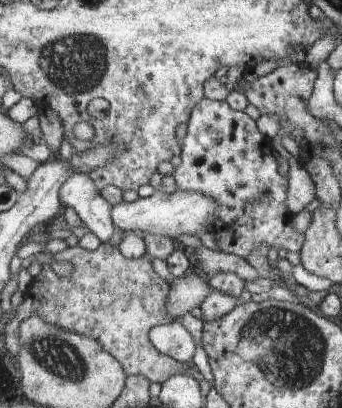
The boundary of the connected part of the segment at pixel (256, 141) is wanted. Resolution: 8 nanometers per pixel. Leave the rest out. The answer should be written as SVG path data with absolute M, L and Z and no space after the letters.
M204 97L192 113L188 127L173 177L178 191L198 191L210 195L220 205L214 223L208 229L208 233L214 235L216 247L221 252L238 255L242 259L247 259L260 243L265 243L268 249L273 247L286 250L288 254L301 253L306 235L298 233L292 227L294 214L286 205L289 175L280 173L277 153L271 146L270 139L259 131L256 121L248 113L232 108L227 100L212 101Z

